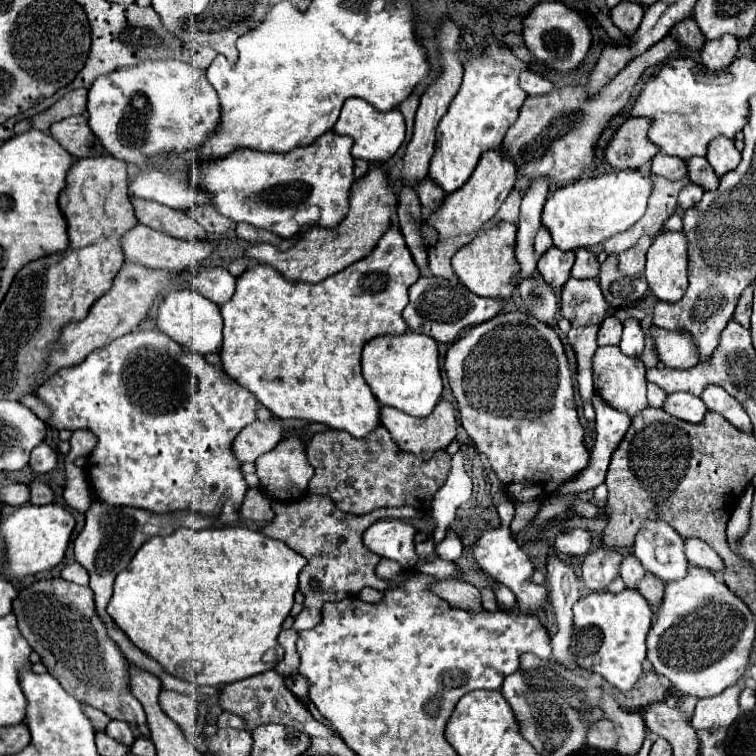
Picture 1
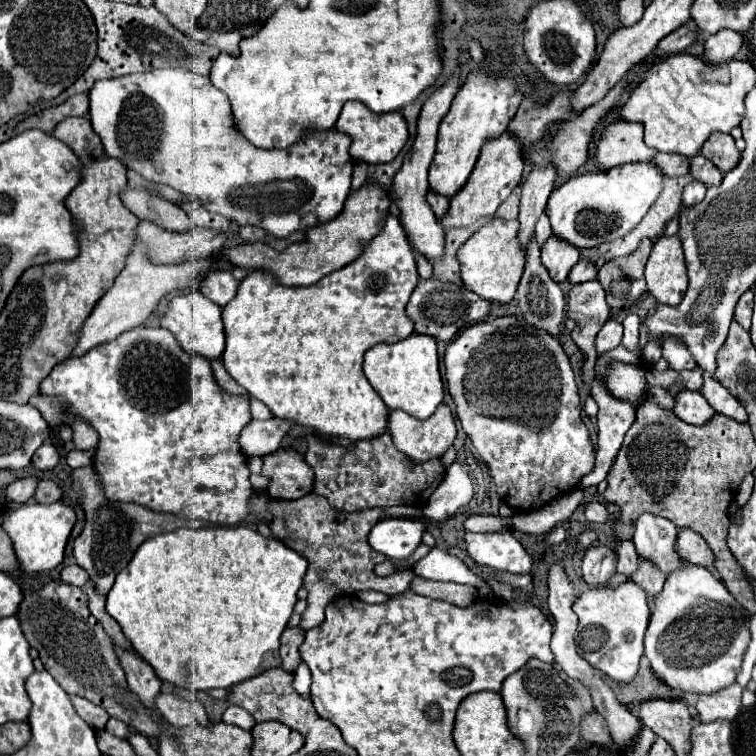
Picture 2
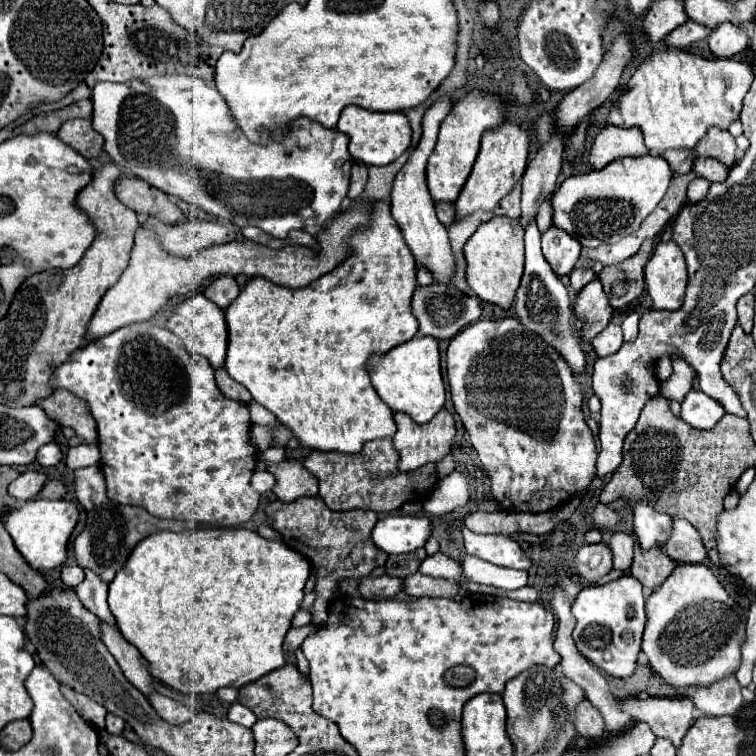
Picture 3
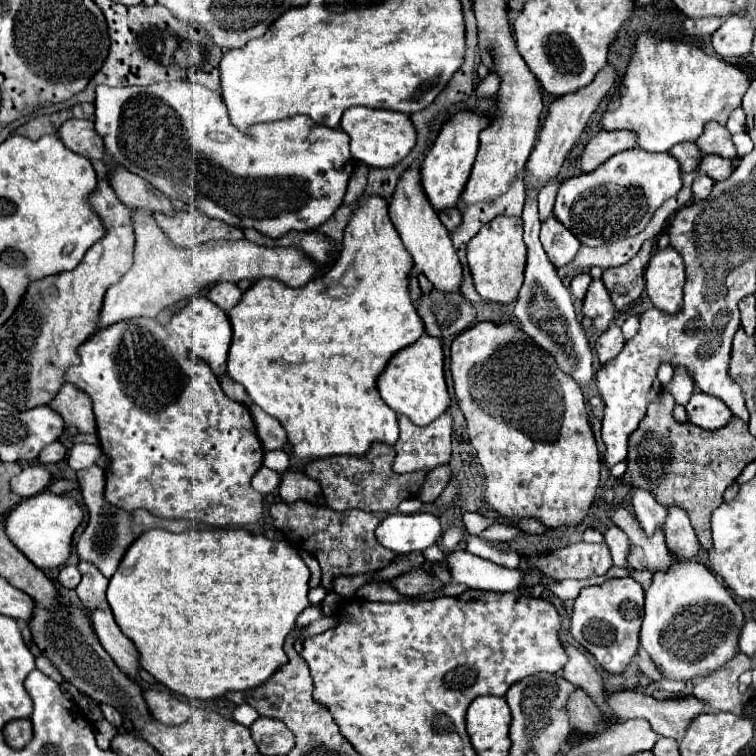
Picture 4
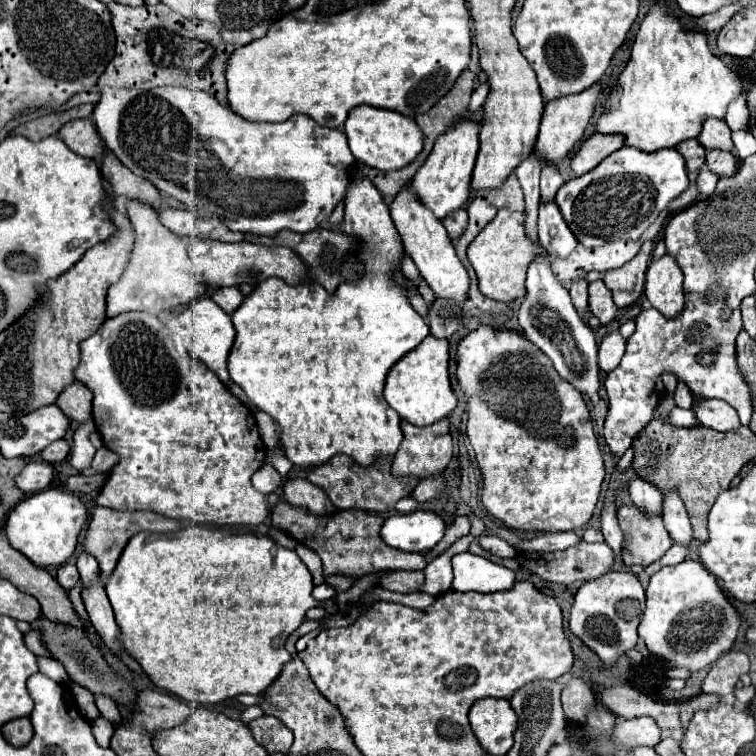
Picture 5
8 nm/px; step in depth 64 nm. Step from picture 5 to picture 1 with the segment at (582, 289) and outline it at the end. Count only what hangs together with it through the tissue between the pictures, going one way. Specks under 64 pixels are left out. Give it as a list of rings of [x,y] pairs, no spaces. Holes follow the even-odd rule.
[[[586,248],[574,250],[574,254],[576,254],[576,262],[572,266],[572,276],[574,278],[596,278],[600,272],[600,262],[596,254]]]

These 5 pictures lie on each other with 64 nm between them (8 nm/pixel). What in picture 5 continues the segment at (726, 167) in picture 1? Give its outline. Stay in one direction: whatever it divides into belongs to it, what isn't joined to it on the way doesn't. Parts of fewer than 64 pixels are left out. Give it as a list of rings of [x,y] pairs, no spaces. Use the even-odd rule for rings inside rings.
[[[710,118],[704,122],[702,132],[698,136],[698,142],[706,150],[724,150],[724,152],[734,152],[734,144],[730,138],[730,128],[726,126],[724,120]]]

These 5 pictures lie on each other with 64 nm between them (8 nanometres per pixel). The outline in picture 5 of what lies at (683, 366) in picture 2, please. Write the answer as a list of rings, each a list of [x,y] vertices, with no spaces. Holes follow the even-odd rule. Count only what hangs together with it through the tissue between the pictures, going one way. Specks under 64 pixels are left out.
[[[678,380],[676,392],[674,392],[674,400],[676,400],[676,406],[680,406],[680,408],[690,408],[690,406],[692,406],[692,402],[694,402],[694,396],[692,396],[690,388],[686,386],[686,382]]]

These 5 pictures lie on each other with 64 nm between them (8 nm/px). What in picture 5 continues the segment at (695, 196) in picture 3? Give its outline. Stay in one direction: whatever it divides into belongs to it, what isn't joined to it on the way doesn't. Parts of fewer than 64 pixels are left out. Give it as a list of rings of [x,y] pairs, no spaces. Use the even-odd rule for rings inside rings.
[[[702,166],[702,168],[700,168],[700,174],[698,174],[698,178],[696,178],[696,186],[698,186],[698,190],[700,190],[700,200],[706,200],[706,198],[714,192],[716,182],[718,182],[718,176],[712,174],[710,170],[706,170],[706,166]]]

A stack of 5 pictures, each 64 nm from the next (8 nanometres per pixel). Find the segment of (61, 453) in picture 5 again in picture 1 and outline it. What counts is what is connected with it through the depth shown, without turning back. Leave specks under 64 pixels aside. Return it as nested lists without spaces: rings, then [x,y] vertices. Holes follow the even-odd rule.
[[[38,444],[32,454],[30,454],[30,462],[28,466],[36,472],[36,474],[46,474],[56,466],[56,452],[48,446],[48,444]]]

